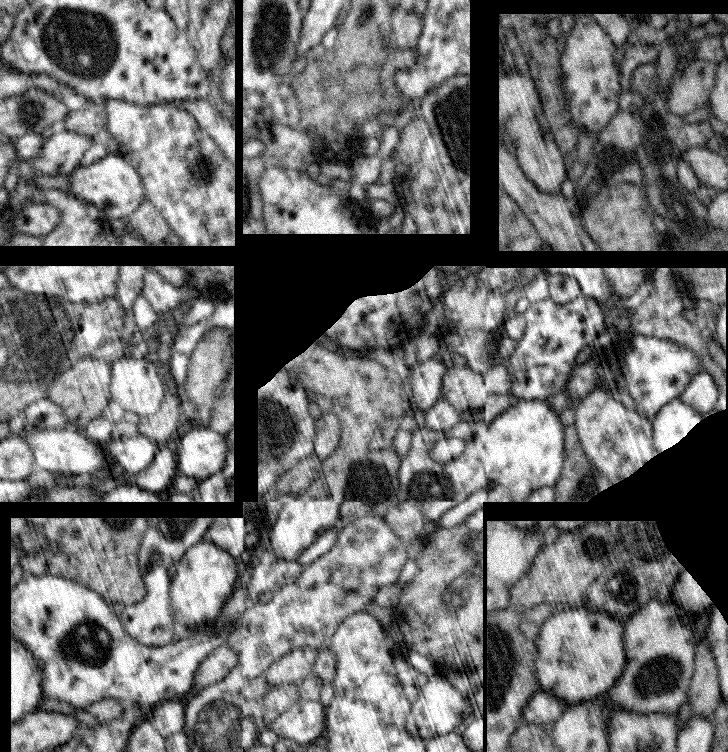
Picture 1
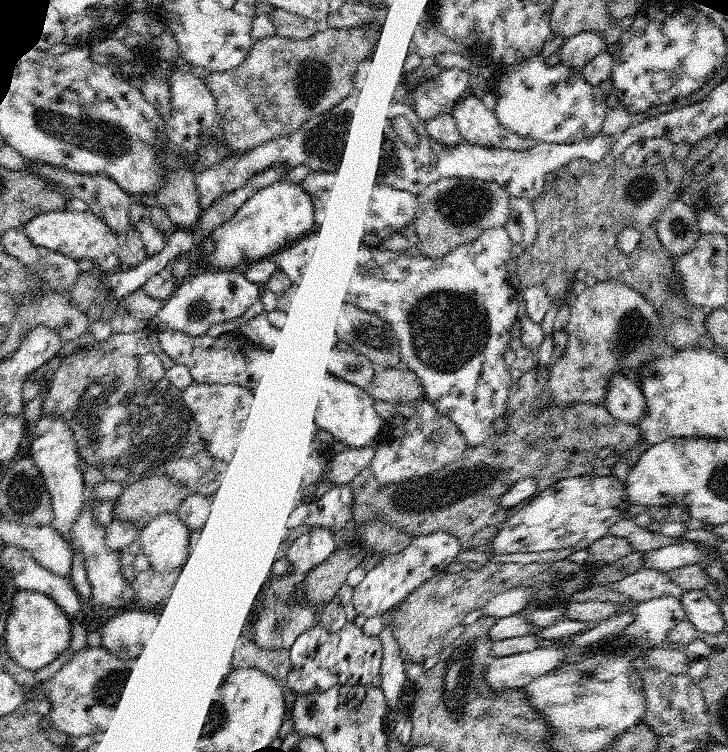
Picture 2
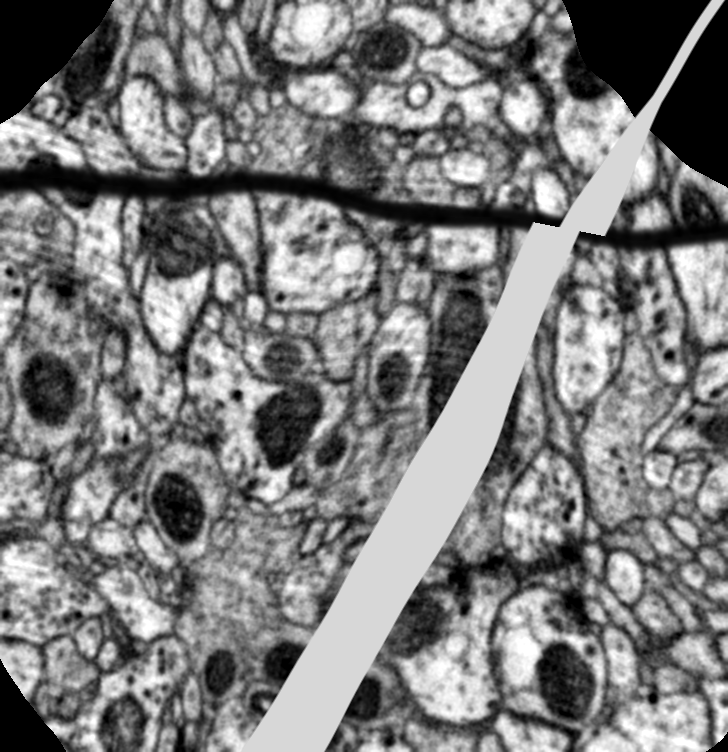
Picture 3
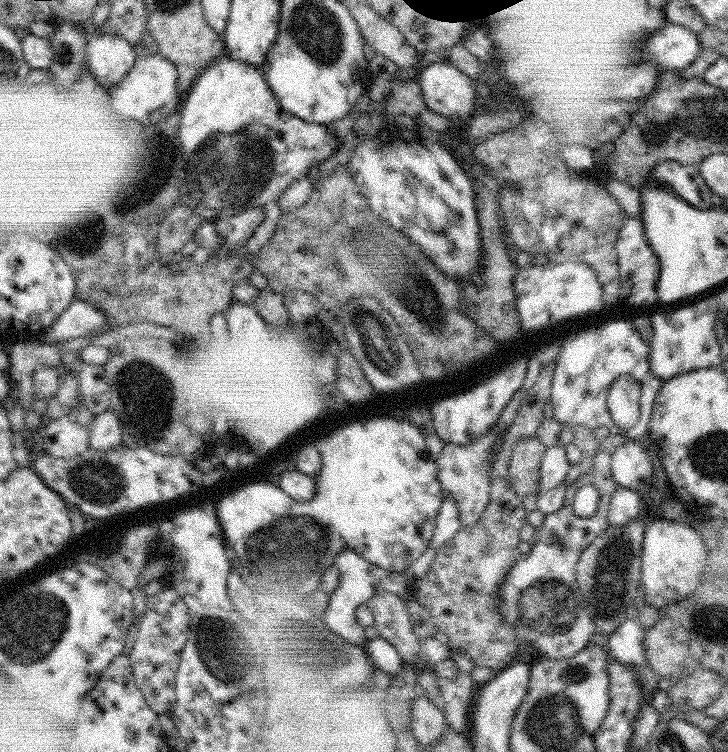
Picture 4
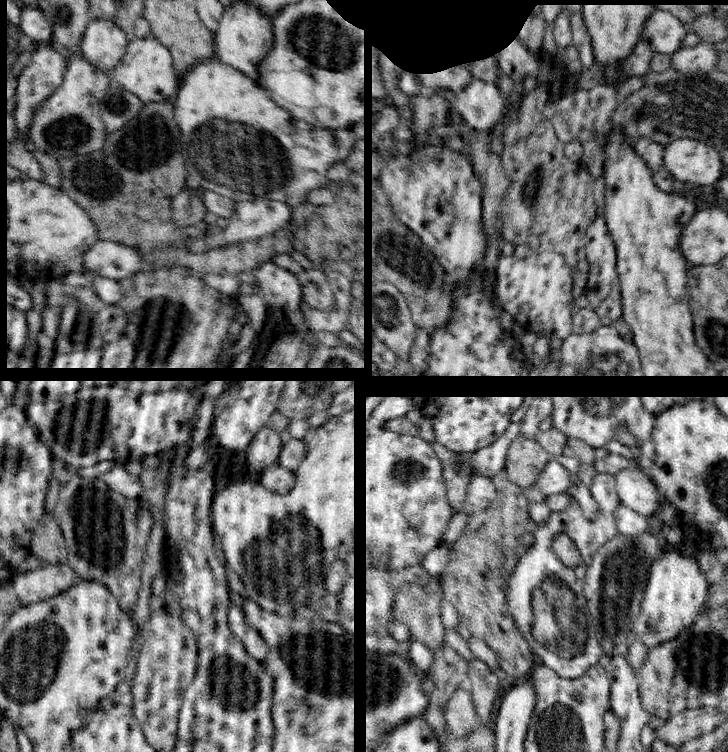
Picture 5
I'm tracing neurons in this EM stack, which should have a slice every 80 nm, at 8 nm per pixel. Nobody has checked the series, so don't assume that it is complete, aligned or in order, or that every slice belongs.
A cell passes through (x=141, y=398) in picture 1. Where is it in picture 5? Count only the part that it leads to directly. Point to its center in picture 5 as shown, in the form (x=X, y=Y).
(x=556, y=479)

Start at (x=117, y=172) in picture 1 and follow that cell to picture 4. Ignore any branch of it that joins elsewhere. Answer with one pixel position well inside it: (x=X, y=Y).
(x=380, y=496)

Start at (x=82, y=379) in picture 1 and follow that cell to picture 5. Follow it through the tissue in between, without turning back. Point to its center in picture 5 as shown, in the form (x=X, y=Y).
(x=526, y=460)

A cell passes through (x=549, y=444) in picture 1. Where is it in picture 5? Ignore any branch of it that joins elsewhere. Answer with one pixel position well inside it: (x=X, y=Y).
(x=725, y=486)

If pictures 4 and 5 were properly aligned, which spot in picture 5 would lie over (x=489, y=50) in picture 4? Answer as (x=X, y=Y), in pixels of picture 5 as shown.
(x=513, y=58)

